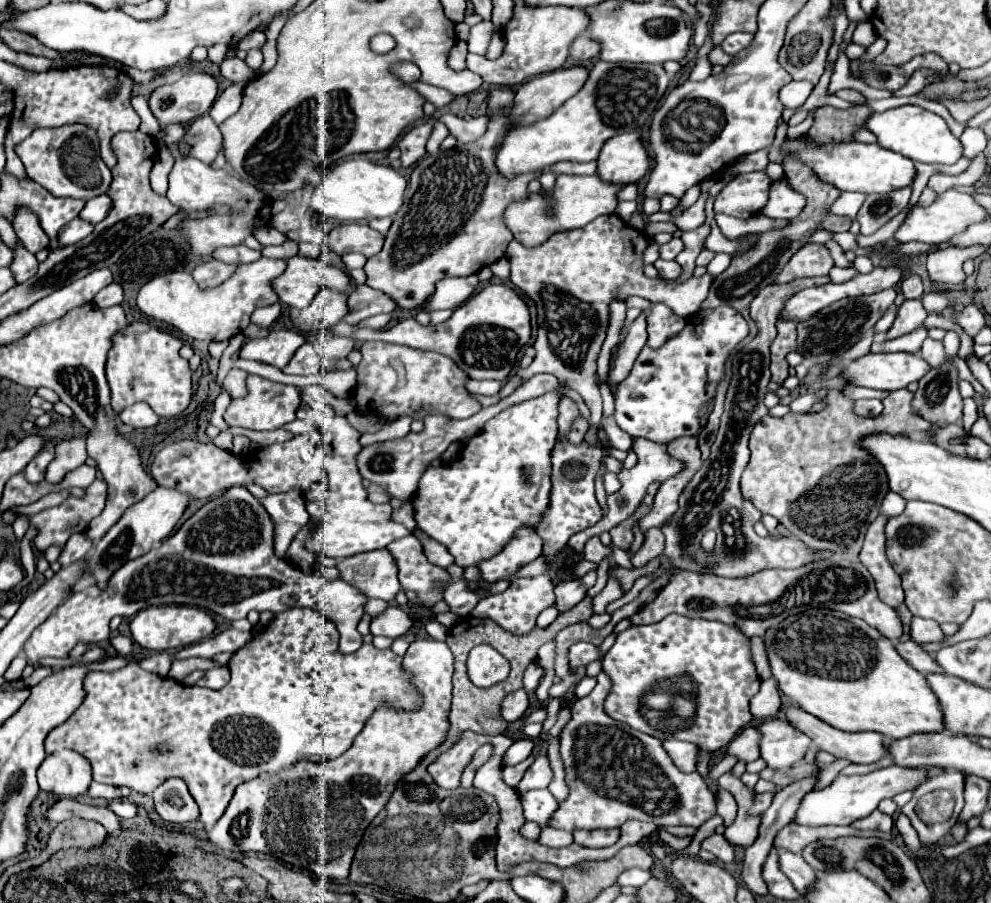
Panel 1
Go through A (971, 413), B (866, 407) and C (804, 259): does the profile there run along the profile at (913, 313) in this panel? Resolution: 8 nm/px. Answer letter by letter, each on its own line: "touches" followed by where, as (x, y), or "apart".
A: apart
B: apart
C: apart

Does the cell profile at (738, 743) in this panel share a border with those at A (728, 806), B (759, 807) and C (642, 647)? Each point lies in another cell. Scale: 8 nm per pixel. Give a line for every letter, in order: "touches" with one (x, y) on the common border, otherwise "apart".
A: apart
B: apart
C: touches (737, 734)

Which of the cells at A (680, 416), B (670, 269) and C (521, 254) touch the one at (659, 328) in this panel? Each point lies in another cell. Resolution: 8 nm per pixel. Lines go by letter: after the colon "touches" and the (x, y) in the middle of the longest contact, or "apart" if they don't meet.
A: touches (669, 338)
B: apart
C: touches (670, 308)

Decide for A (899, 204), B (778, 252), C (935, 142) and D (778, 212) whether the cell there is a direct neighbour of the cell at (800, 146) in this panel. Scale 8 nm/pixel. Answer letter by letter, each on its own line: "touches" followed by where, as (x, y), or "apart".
A: touches (888, 191)
B: touches (813, 170)
C: touches (896, 151)
D: apart

